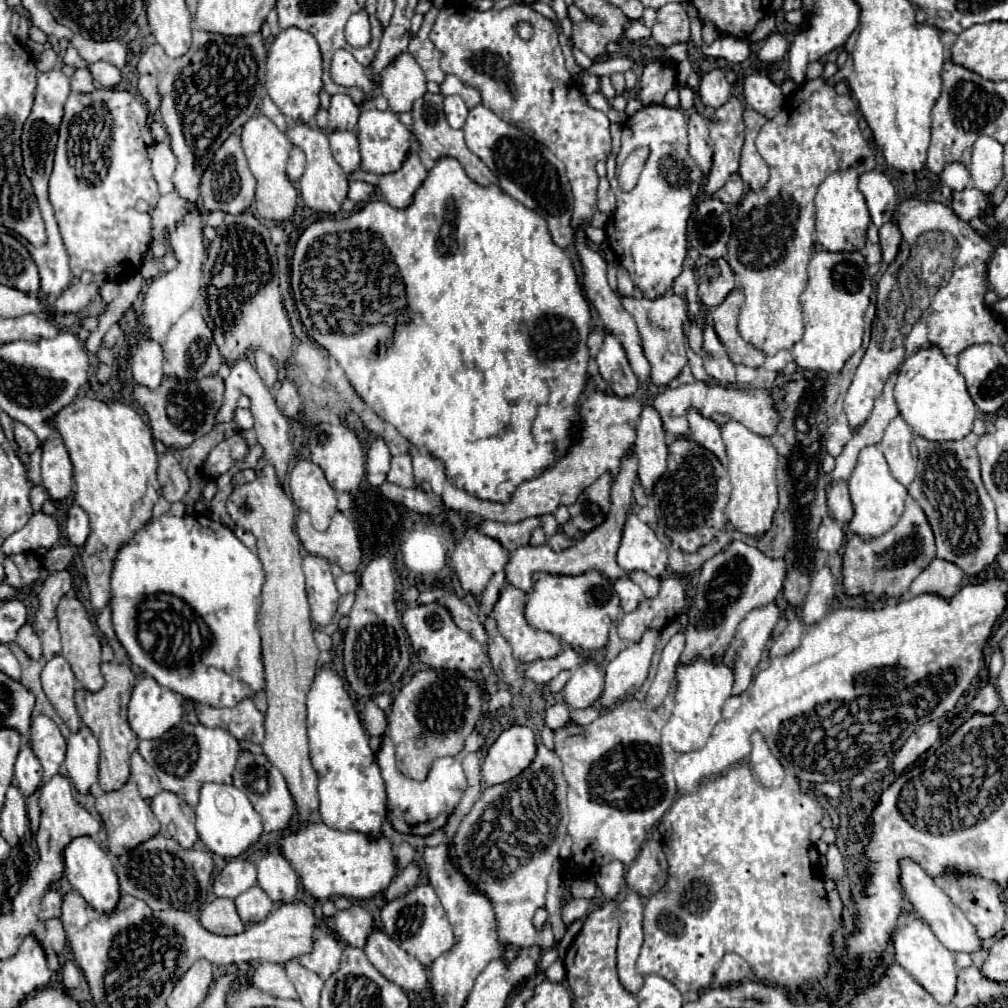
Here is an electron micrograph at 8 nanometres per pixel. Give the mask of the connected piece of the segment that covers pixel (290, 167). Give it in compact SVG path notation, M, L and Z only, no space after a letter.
M293 147L289 155L289 163L287 163L287 175L291 181L299 181L303 171L305 171L305 155L299 147Z

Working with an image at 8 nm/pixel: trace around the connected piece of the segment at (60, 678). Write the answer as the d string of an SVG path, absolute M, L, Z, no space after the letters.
M53 657L45 663L41 673L41 683L47 699L51 701L57 715L69 727L69 731L79 731L81 719L77 715L73 697L77 689L77 679L63 657Z

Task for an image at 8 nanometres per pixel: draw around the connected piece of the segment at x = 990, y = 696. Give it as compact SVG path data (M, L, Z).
M987 685L987 687L983 687L983 689L975 695L971 707L973 707L975 713L991 715L991 713L995 713L995 711L999 709L999 703L1001 703L1001 699L999 699L995 687L993 687L993 685Z

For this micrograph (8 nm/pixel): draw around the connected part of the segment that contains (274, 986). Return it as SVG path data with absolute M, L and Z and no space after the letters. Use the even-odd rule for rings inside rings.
M261 963L251 975L251 983L263 993L279 999L297 999L293 983L287 979L285 965L279 963Z

